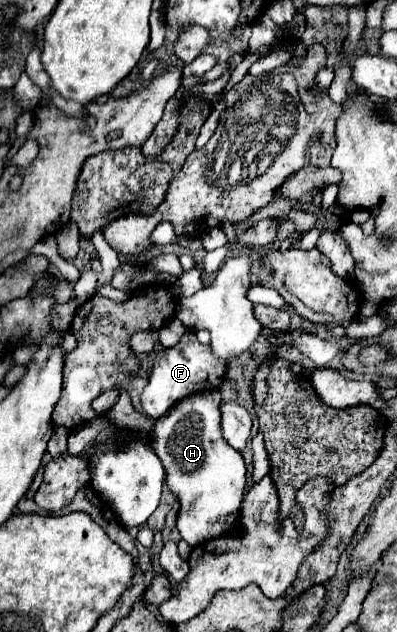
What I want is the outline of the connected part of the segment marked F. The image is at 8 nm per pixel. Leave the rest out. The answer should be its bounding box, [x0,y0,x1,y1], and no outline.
[142,331,226,419]

